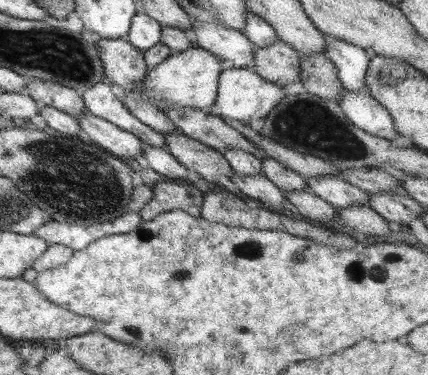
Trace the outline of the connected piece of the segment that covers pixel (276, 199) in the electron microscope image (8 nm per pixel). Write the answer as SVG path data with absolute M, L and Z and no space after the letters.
M234 171L231 180L249 198L264 202L272 211L285 212L284 199L288 199L285 192L264 175L244 175Z

